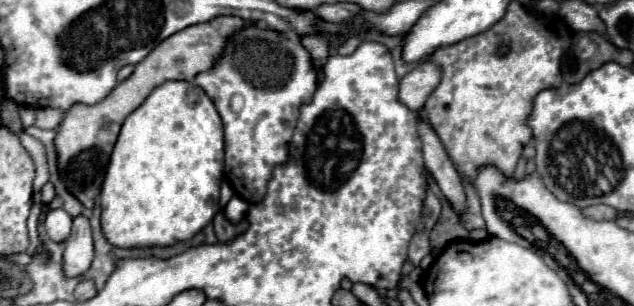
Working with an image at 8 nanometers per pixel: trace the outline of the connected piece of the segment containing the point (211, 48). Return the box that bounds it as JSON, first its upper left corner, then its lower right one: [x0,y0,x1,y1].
[54,16,248,208]

